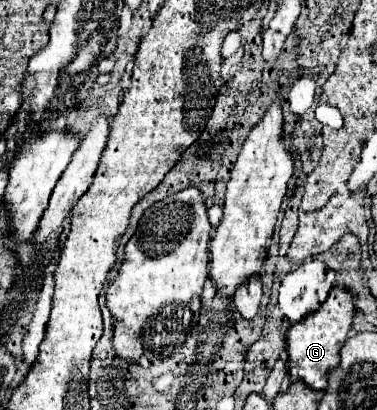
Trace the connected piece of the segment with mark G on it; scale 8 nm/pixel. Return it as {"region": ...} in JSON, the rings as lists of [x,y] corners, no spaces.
{"region":[[[332,288],[326,302],[314,312],[308,314],[302,322],[294,324],[286,334],[288,344],[288,376],[290,382],[304,382],[312,390],[324,390],[328,372],[334,370],[340,362],[340,348],[348,338],[354,316],[354,298],[348,290]]]}

